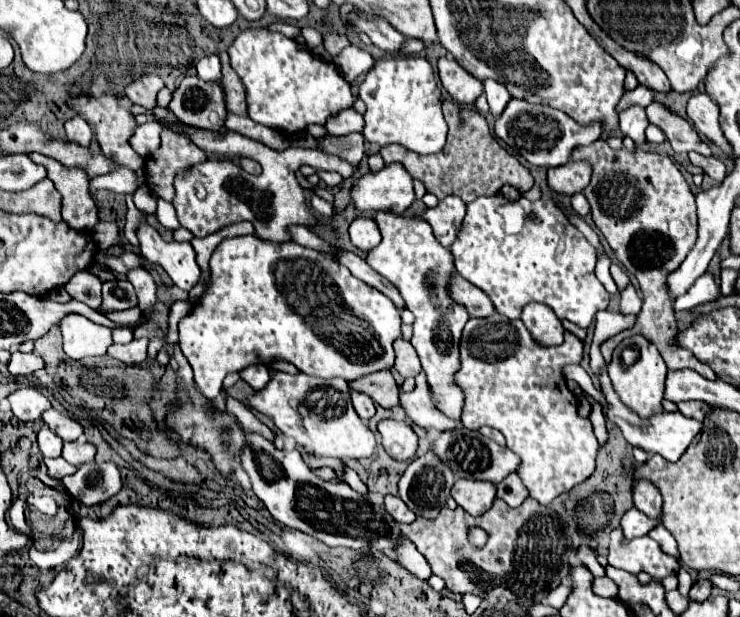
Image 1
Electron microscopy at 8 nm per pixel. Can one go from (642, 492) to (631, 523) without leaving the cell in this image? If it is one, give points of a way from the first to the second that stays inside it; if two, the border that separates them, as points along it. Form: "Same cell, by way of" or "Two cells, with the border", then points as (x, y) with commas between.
Two cells, with the border (634, 506), (637, 509), (639, 509), (639, 511), (645, 513), (647, 517), (650, 517), (651, 519), (656, 519), (658, 522), (661, 523)

